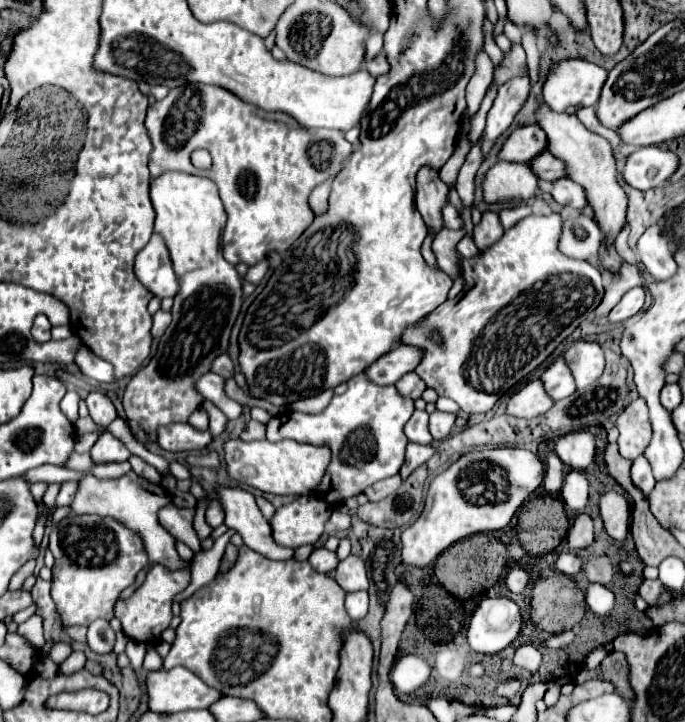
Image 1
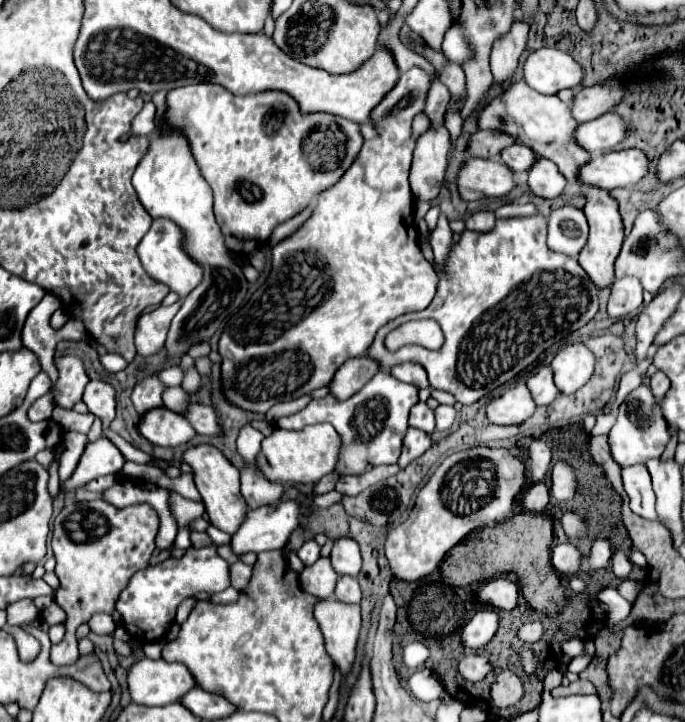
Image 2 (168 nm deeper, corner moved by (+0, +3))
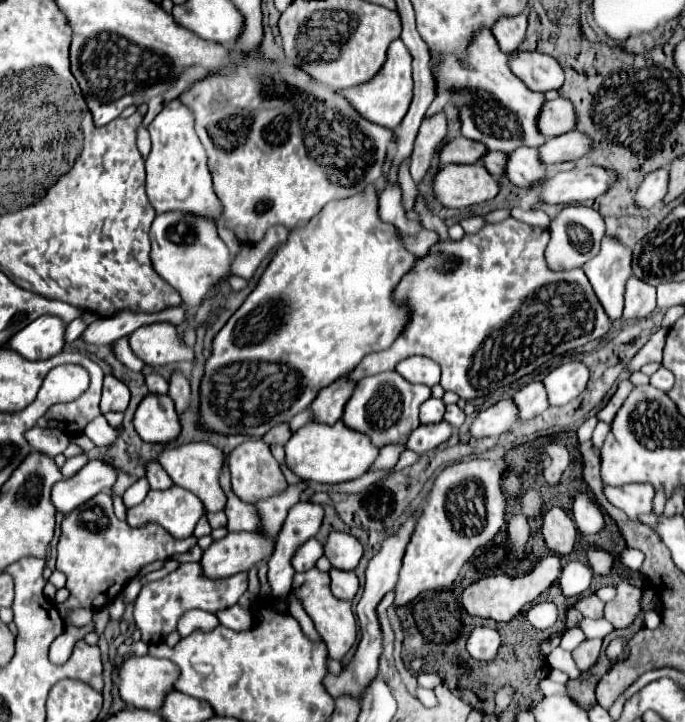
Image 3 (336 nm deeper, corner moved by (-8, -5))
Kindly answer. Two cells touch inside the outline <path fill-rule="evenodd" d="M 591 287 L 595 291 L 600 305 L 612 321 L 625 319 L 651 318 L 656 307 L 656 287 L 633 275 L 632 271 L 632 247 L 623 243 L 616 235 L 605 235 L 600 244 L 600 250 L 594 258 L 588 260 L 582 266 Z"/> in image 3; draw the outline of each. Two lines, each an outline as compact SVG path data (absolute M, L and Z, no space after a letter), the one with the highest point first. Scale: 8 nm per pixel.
M605 235L600 244L600 250L594 258L588 260L582 266L591 287L595 291L600 305L612 321L622 318L624 310L624 291L626 285L633 275L632 271L632 247L623 243L616 235Z
M631 275L624 291L622 319L648 319L653 310L657 312L656 287Z

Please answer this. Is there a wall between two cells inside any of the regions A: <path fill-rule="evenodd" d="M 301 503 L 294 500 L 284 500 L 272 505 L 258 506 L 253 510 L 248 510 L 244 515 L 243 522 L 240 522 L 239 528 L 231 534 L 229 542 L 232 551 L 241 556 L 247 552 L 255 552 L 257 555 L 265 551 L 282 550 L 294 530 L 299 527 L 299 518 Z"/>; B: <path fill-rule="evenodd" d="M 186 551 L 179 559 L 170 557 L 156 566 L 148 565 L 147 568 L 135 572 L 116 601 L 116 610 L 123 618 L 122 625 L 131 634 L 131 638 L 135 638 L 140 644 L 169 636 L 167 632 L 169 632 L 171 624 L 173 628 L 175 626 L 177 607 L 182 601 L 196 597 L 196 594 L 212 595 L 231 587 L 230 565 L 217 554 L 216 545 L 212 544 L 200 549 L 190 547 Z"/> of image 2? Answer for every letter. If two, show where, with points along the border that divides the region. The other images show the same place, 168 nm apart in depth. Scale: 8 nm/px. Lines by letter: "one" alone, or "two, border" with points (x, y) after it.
A: one
B: one

